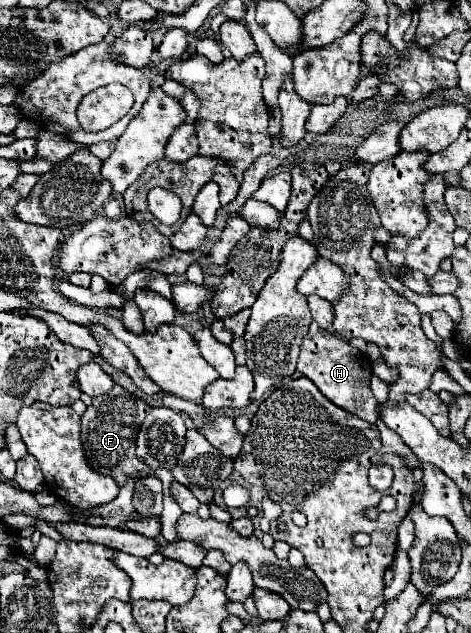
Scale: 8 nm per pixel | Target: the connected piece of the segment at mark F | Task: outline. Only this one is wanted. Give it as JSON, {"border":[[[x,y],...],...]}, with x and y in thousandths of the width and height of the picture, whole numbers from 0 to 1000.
{"border":[[[242,608],[234,621],[200,627],[195,640],[174,656],[174,700],[195,738],[208,741],[212,747],[229,747],[229,750],[238,747],[238,754],[246,757],[255,769],[289,750],[331,750],[348,763],[352,788],[348,788],[348,807],[340,814],[340,826],[344,826],[348,852],[365,858],[380,853],[374,848],[369,829],[374,829],[374,820],[386,814],[386,804],[378,804],[378,795],[361,785],[361,763],[369,754],[361,754],[361,744],[352,741],[318,741],[314,735],[301,735],[301,728],[293,728],[293,719],[289,719],[289,684],[293,684],[293,675],[301,671],[301,662],[310,662],[310,656],[318,652],[318,646],[323,643],[314,637],[285,627],[263,611]]]}

